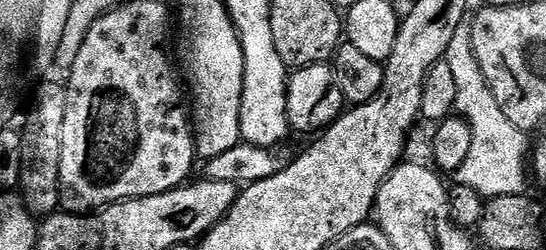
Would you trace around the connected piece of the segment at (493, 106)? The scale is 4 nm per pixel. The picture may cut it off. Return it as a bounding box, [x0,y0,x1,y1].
[442,25,530,200]

